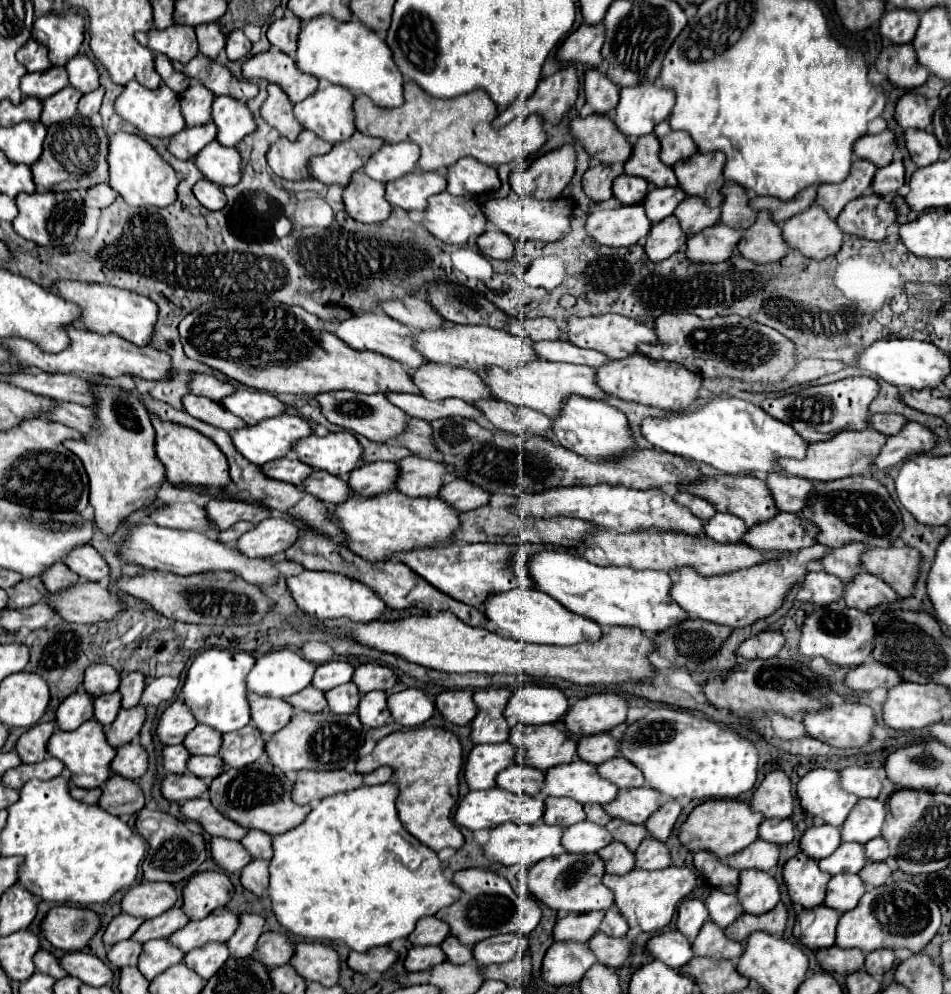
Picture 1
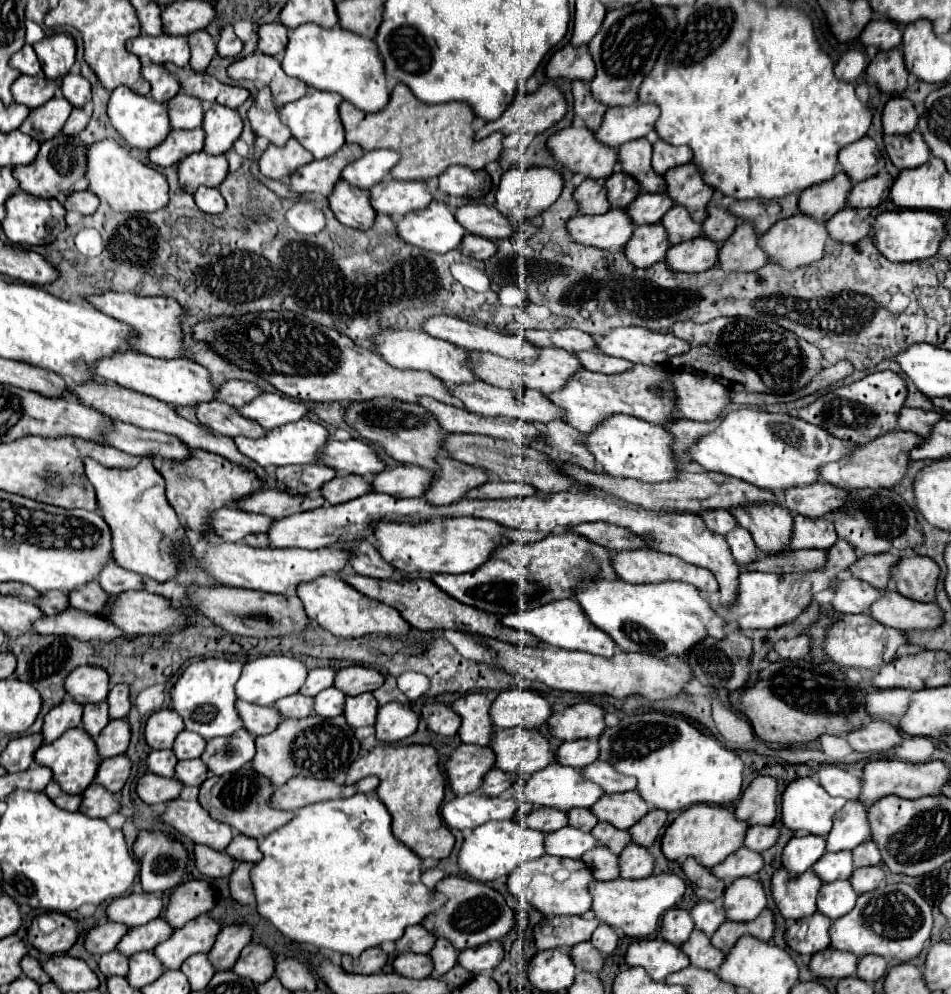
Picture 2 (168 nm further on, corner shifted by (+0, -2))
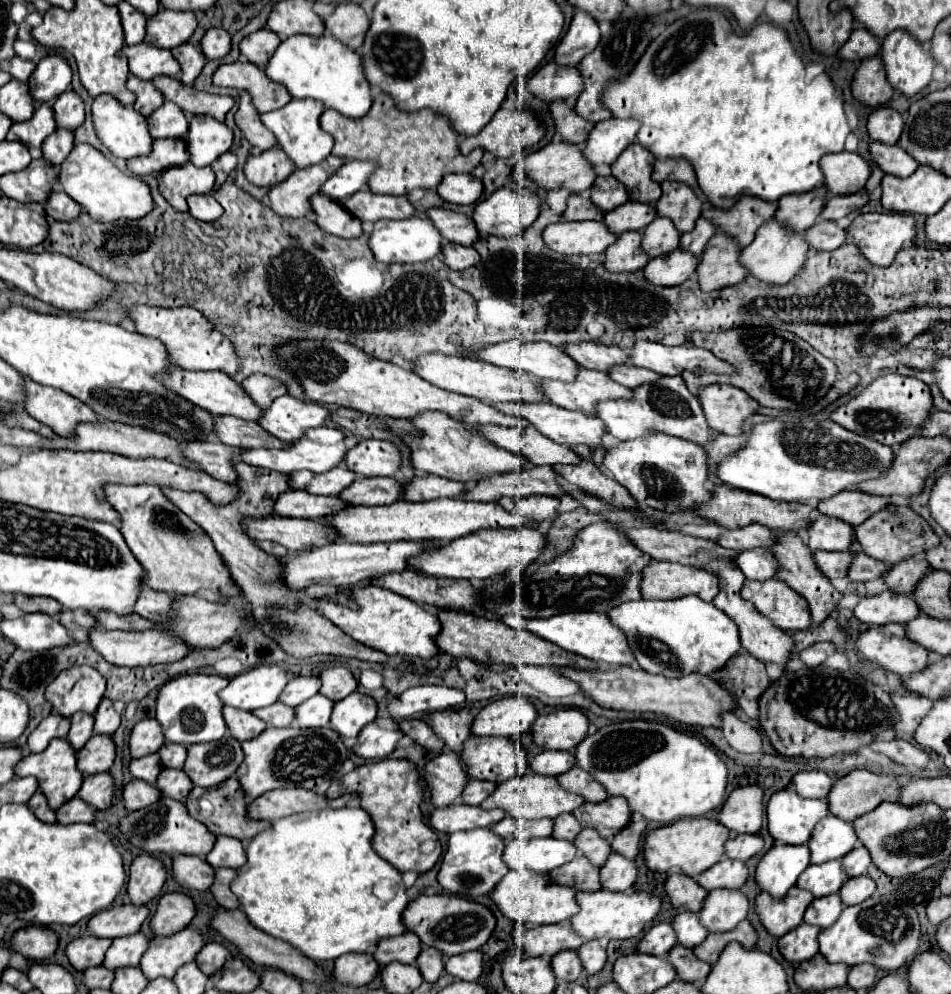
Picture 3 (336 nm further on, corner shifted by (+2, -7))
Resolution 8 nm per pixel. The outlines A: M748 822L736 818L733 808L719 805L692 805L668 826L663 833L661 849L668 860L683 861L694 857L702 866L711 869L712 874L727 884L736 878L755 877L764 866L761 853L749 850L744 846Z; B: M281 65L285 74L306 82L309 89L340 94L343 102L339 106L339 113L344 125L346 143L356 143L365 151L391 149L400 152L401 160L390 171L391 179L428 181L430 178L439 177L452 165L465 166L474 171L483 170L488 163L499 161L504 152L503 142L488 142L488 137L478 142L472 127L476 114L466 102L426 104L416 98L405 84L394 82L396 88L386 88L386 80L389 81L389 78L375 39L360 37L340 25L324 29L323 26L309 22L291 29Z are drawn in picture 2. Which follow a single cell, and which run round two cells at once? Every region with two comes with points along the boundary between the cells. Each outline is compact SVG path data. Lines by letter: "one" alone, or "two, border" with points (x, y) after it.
A: two, border (743, 846), (726, 857), (710, 868)
B: two, border (390, 88), (387, 103), (378, 111), (366, 112), (347, 100), (343, 101)

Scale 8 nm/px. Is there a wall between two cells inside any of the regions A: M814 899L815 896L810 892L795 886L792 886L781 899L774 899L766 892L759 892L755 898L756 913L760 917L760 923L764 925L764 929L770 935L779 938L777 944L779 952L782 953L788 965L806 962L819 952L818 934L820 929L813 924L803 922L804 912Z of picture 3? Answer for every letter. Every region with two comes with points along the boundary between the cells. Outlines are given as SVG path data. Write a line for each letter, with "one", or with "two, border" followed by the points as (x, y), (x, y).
A: two, border (802, 922), (790, 930), (779, 938)

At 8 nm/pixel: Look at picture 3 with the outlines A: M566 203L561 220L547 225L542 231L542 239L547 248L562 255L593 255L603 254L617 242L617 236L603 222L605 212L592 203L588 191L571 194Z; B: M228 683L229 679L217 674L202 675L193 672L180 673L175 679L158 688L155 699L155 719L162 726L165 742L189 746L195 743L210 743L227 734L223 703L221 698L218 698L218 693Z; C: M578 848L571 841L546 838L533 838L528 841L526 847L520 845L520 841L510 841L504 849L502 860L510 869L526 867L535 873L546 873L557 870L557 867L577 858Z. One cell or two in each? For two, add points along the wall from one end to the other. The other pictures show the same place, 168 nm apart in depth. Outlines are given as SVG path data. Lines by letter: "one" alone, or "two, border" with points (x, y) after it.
A: two, border (561, 220), (577, 221), (591, 219), (602, 221)
B: one
C: one

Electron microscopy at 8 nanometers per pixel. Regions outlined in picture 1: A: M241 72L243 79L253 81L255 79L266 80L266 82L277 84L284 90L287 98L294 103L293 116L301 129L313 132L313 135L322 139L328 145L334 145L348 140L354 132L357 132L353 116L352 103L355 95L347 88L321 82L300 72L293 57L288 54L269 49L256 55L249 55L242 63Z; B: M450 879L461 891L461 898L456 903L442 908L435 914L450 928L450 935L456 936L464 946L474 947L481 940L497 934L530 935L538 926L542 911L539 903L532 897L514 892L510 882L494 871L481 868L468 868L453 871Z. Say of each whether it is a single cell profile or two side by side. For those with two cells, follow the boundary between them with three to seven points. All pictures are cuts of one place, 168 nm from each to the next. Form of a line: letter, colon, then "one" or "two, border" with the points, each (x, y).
A: two, border (321, 85), (307, 95), (294, 104)
B: one

